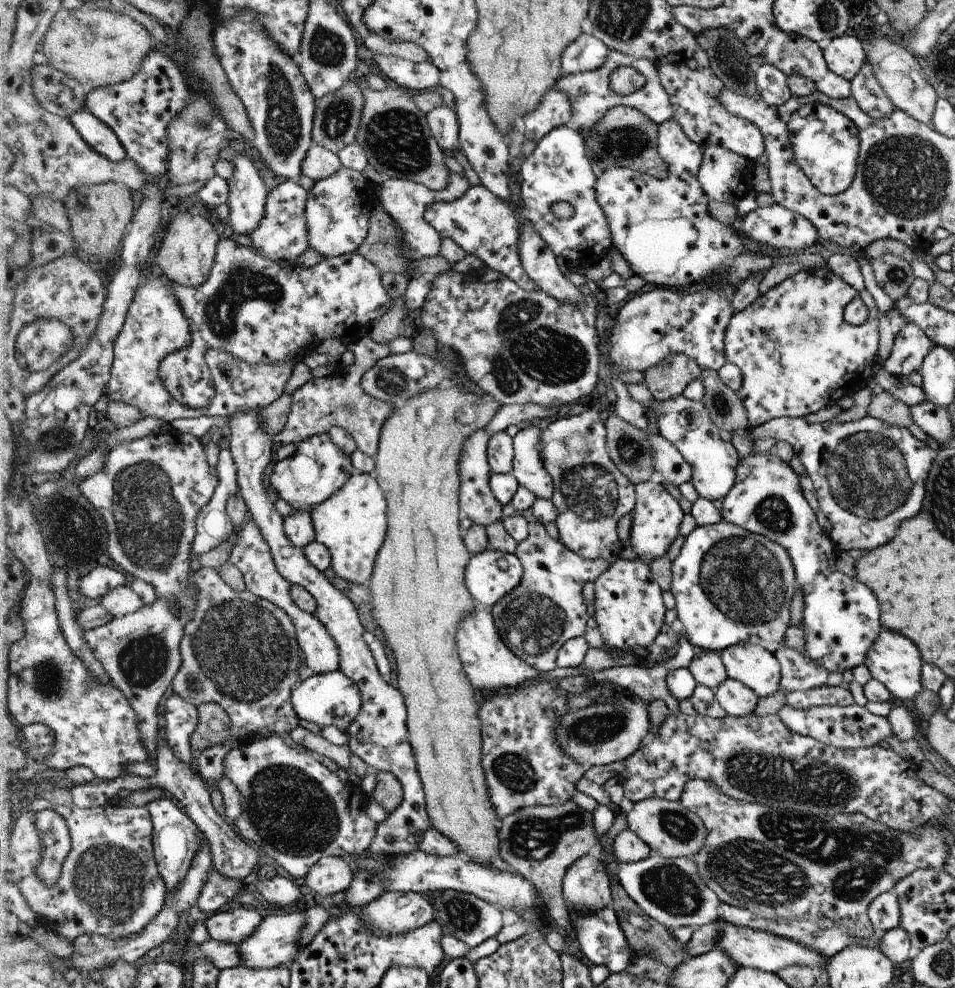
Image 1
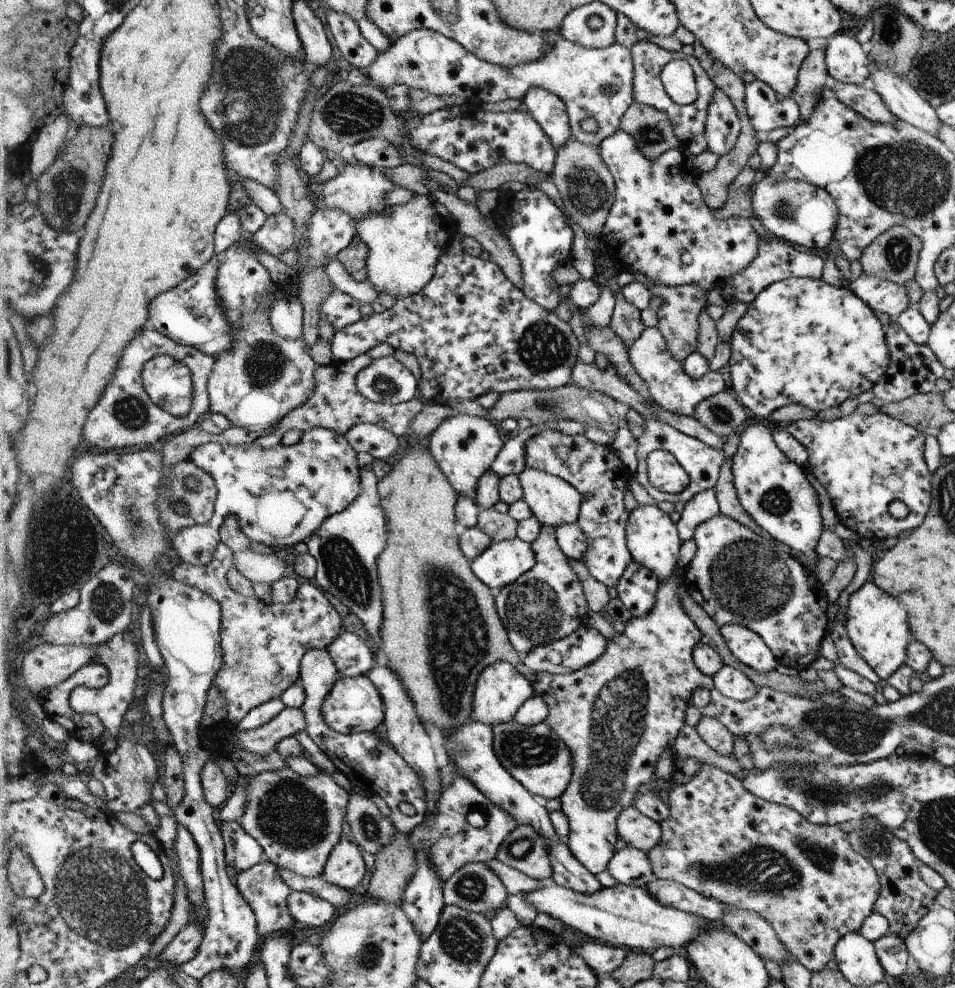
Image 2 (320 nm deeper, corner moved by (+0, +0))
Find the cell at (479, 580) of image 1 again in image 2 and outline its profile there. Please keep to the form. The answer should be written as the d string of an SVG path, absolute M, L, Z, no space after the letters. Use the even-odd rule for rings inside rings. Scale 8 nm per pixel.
M516 536L513 539L492 543L478 558L471 561L474 574L493 593L503 586L516 582L535 564L534 547Z

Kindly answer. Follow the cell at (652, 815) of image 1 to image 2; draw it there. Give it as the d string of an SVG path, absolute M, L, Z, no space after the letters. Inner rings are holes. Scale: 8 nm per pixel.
M632 806L624 809L618 818L618 835L624 846L647 852L662 840L663 829L661 823Z

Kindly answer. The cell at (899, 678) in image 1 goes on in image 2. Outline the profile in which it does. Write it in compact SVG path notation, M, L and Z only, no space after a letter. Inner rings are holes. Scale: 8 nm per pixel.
M869 579L850 595L847 618L847 633L854 648L882 680L887 680L905 663L909 643L914 638L907 609L899 599L884 592Z

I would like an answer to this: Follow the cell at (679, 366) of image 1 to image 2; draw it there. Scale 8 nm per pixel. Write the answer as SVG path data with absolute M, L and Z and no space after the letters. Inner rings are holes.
M635 274L635 280L643 282L650 290L653 296L658 295L664 298L664 303L657 311L659 323L657 327L664 335L669 351L682 361L697 350L697 340L699 337L699 314L707 306L708 293L702 290L697 284L682 285L677 287L667 287L666 285L652 284L643 274Z

